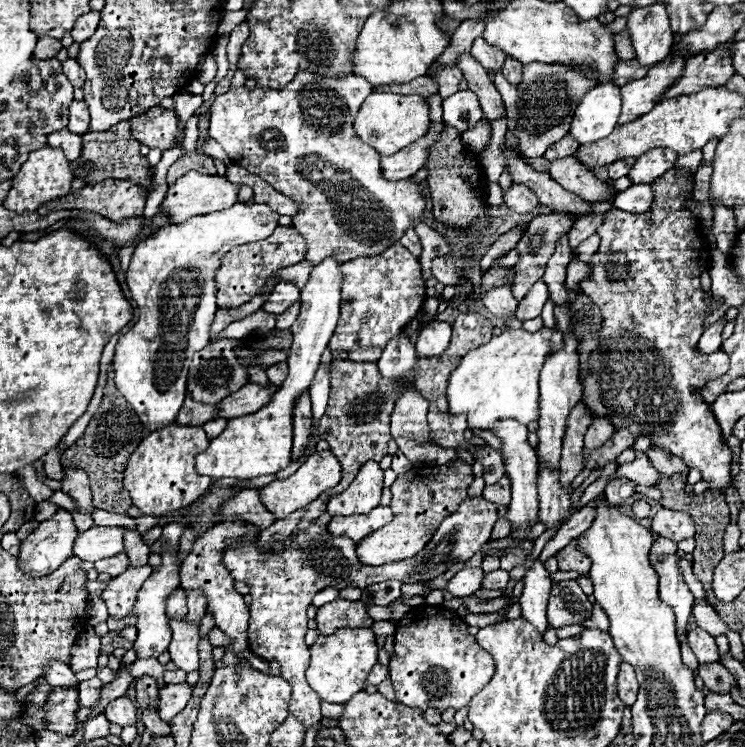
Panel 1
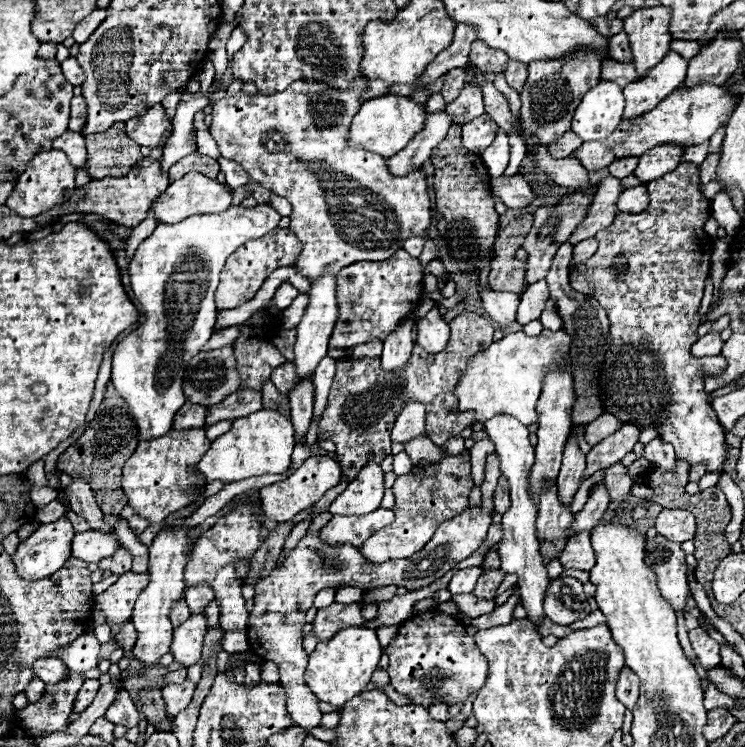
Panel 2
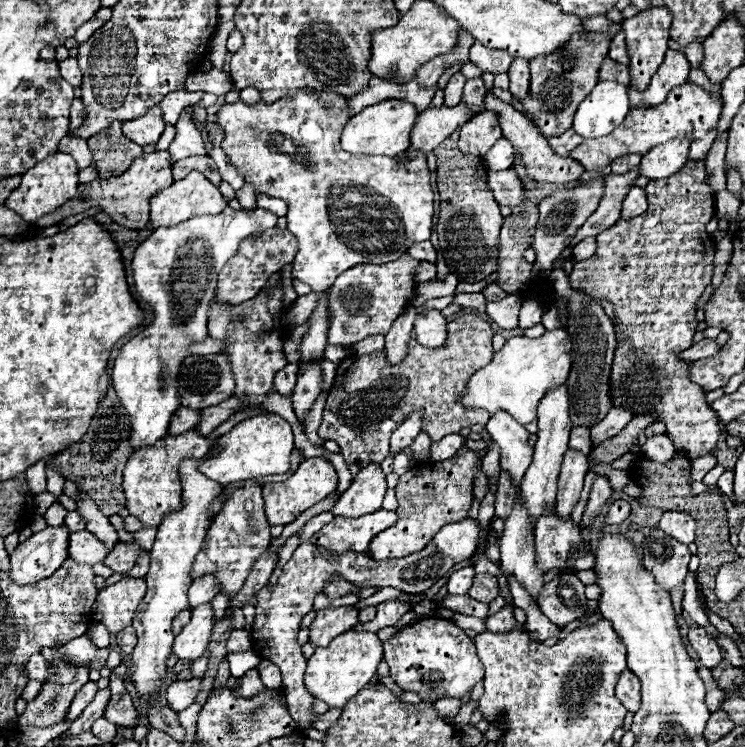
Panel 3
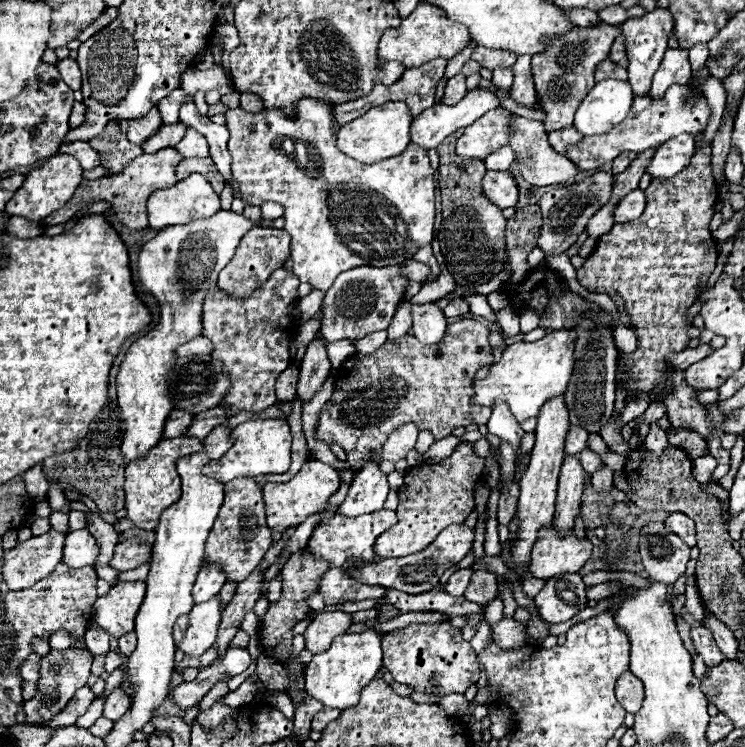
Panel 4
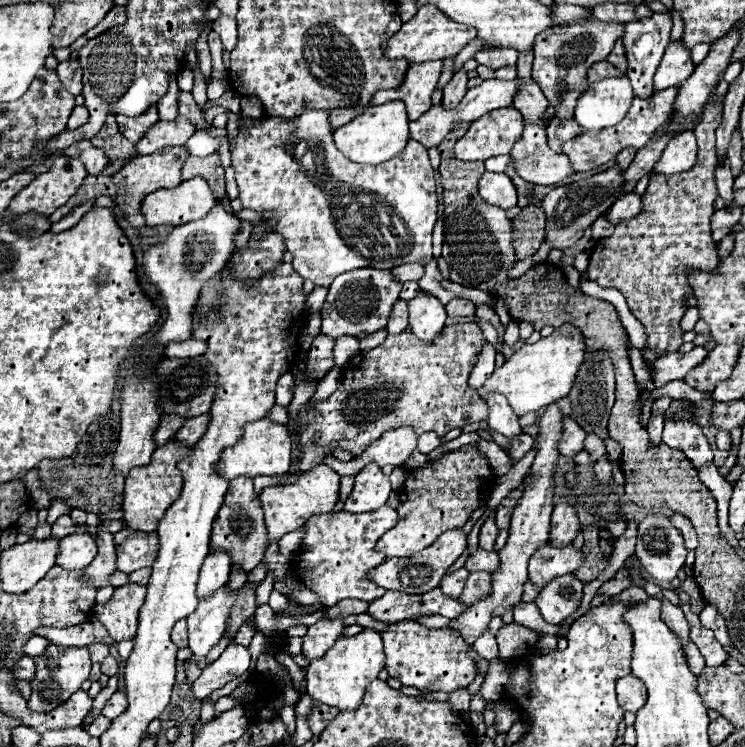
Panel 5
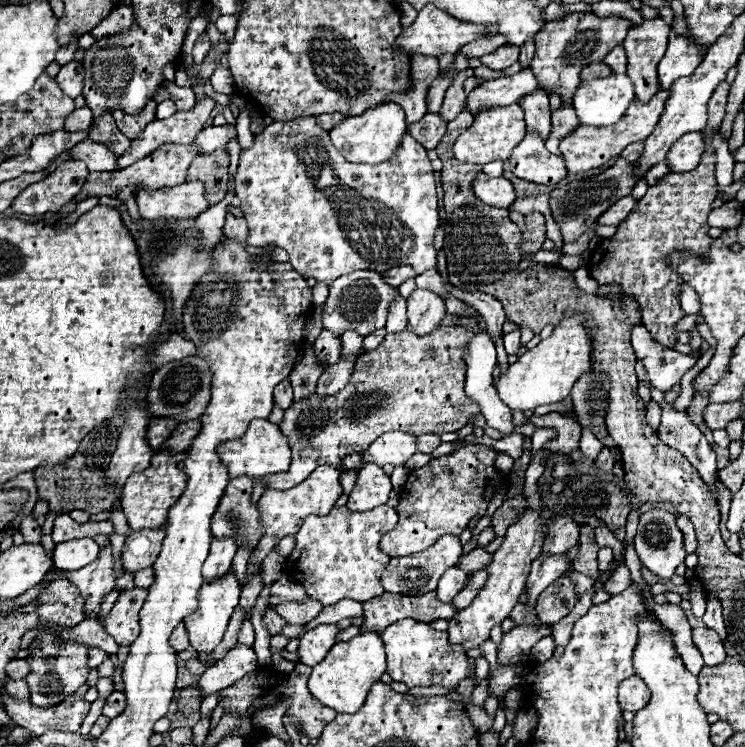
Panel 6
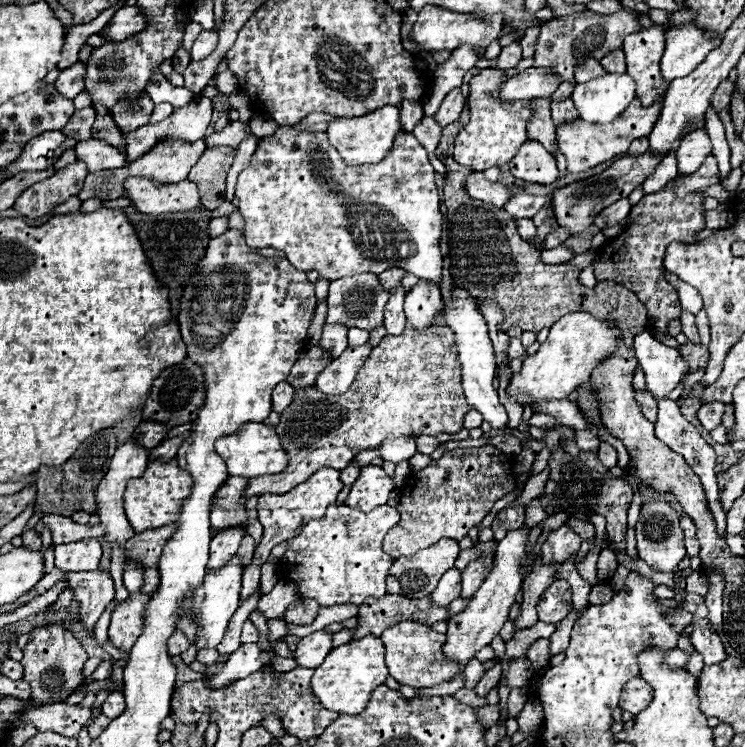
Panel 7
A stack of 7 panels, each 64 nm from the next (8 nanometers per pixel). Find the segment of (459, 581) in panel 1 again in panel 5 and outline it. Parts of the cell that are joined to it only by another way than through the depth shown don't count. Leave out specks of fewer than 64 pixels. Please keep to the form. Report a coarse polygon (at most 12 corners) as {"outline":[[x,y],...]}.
{"outline":[[464,568],[446,574],[442,594],[458,598],[470,572]]}

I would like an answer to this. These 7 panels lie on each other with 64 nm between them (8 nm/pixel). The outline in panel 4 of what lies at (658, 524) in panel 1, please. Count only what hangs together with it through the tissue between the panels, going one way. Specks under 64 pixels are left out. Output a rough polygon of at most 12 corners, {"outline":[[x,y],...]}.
{"outline":[[672,512],[664,522],[690,548],[696,546],[696,528],[686,514]]}

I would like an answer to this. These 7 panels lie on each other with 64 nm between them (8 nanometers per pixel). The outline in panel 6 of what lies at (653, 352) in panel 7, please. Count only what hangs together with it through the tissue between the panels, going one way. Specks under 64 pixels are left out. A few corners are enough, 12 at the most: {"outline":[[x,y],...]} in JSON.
{"outline":[[632,328],[632,346],[650,386],[668,392],[700,358]]}

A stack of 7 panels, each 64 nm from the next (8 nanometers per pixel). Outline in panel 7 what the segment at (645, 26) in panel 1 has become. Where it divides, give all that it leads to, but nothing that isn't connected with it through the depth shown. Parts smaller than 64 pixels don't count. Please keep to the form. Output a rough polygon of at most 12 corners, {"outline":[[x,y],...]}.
{"outline":[[664,26],[626,36],[628,74],[642,106],[664,100]]}

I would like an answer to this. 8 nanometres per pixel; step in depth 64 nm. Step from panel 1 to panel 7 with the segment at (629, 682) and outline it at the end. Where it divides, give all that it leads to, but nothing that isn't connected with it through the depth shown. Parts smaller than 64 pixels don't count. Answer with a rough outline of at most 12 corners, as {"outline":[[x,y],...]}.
{"outline":[[640,676],[626,682],[620,708],[640,714],[652,702],[652,686]]}

